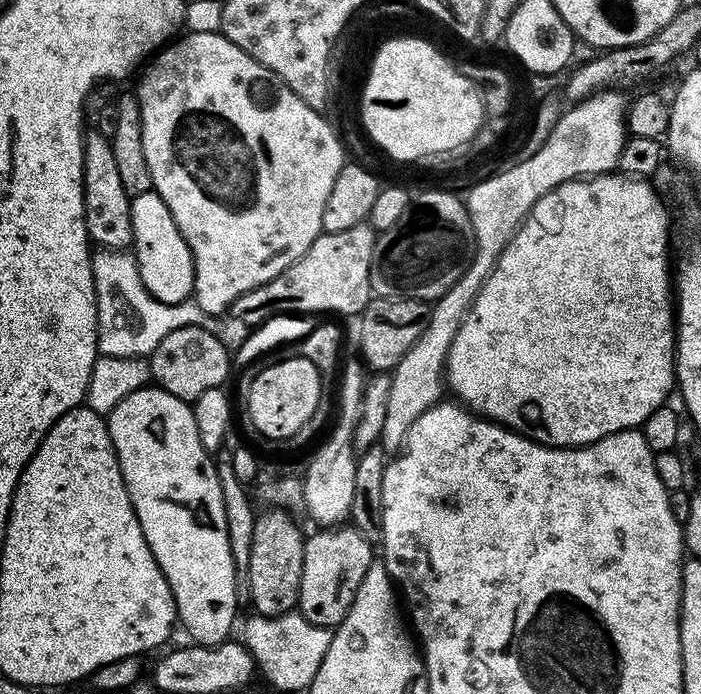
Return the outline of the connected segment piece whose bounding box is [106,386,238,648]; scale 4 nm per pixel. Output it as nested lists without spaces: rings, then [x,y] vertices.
[[[145,386],[134,390],[134,394],[122,398],[122,402],[118,402],[118,406],[114,406],[114,410],[108,413],[106,419],[108,422],[108,433],[112,439],[112,445],[122,470],[124,485],[128,488],[130,502],[138,514],[138,522],[142,526],[142,534],[146,534],[146,542],[150,546],[150,550],[154,554],[154,558],[158,562],[158,566],[162,570],[162,574],[172,591],[172,597],[176,603],[179,627],[184,627],[193,636],[191,639],[197,644],[203,644],[205,648],[212,648],[215,644],[225,643],[231,637],[228,635],[232,632],[232,623],[236,620],[236,607],[238,607],[236,599],[236,567],[234,566],[234,558],[230,554],[230,538],[226,530],[226,510],[222,506],[222,486],[216,473],[213,457],[202,446],[202,438],[198,438],[198,426],[194,422],[192,404],[187,400],[174,398],[174,394],[170,394],[161,388]]]

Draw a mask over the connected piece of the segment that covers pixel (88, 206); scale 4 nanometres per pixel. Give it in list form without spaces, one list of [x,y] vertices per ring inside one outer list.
[[[92,130],[84,137],[84,217],[88,239],[101,249],[132,248],[132,202],[122,186],[109,137]]]

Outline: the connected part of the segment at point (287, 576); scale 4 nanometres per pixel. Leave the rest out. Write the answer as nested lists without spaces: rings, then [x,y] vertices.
[[[279,508],[268,511],[270,512],[262,512],[255,522],[250,548],[250,570],[247,577],[250,582],[250,604],[251,607],[254,606],[253,611],[257,615],[276,617],[293,611],[299,603],[306,538],[294,523],[291,513]]]

